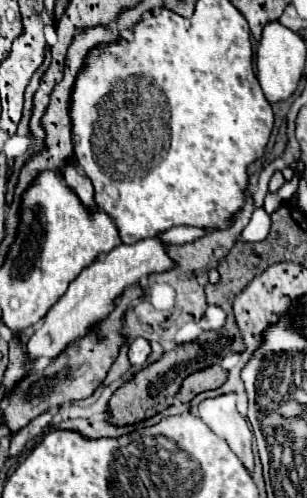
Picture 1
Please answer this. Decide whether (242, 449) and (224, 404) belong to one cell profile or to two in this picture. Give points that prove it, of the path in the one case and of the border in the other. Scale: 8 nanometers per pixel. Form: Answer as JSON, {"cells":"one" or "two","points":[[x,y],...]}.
{"cells":"one","points":[[233,428]]}

